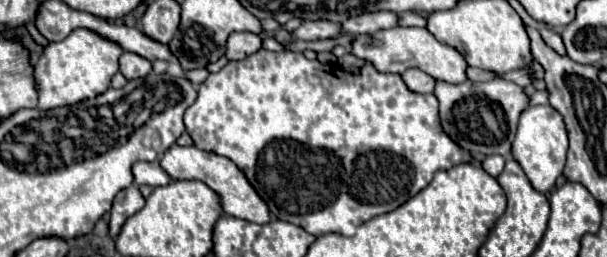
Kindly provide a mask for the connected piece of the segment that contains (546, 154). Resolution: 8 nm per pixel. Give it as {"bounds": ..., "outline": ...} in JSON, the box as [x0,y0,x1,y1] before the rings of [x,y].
{"bounds":[512,105,568,193],"outline":[[[550,105],[526,107],[518,121],[516,139],[512,143],[512,157],[524,169],[526,177],[530,179],[536,191],[548,193],[554,187],[556,179],[562,175],[566,153],[568,153],[568,139],[566,139],[566,127],[562,123],[562,115],[558,115],[558,111],[554,111],[554,107]]]}

